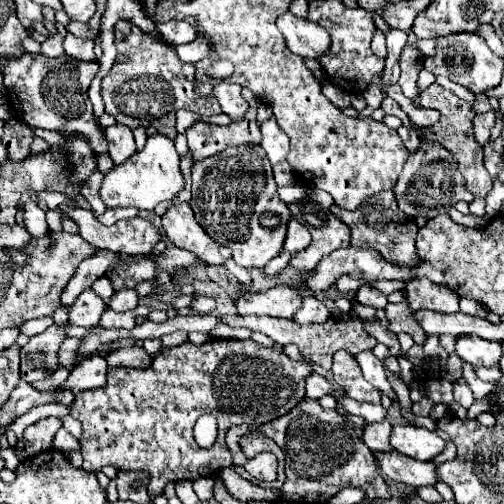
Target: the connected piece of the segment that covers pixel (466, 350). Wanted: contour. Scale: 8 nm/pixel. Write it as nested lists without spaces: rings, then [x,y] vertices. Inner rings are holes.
[[[460,335],[456,339],[456,353],[466,363],[496,367],[502,357],[502,345],[496,341],[486,341],[476,335]]]

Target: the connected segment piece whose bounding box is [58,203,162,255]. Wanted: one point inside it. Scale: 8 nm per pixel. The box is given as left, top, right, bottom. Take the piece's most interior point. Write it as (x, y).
(137, 236)

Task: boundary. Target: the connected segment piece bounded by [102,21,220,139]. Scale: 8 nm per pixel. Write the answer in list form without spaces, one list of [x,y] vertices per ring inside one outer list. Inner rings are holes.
[[[118,21],[114,25],[114,43],[118,49],[114,67],[102,79],[102,99],[106,113],[130,129],[140,125],[154,125],[158,133],[174,139],[176,137],[176,109],[184,107],[194,113],[202,113],[204,107],[210,107],[218,113],[218,101],[214,95],[200,97],[194,91],[194,67],[182,63],[176,55],[176,49],[166,43],[154,41],[150,35],[144,35],[136,25]]]

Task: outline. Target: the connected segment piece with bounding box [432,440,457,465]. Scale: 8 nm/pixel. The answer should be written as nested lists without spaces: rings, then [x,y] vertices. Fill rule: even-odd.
[[[449,440],[446,442],[446,447],[443,450],[442,453],[440,453],[438,456],[436,456],[432,462],[435,465],[439,465],[440,462],[446,462],[453,460],[457,455],[457,448],[455,444]]]

